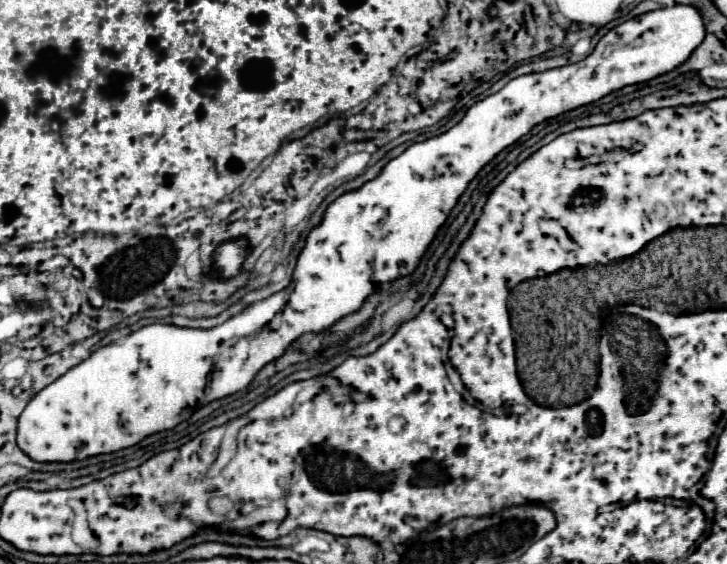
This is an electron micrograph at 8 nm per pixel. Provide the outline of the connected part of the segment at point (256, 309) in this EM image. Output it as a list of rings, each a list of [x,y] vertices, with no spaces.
[[[672,5],[648,11],[610,29],[594,51],[572,65],[548,69],[542,73],[520,75],[498,93],[472,105],[464,119],[442,135],[410,145],[400,157],[392,159],[382,173],[362,189],[344,193],[328,209],[322,223],[306,237],[306,247],[298,257],[292,285],[280,293],[248,305],[236,317],[230,317],[214,329],[180,329],[174,325],[146,325],[122,337],[116,343],[100,347],[86,361],[72,367],[60,379],[44,387],[22,411],[18,419],[18,447],[38,463],[70,463],[102,453],[114,453],[140,443],[144,437],[174,429],[202,405],[242,391],[254,375],[268,363],[280,359],[284,349],[304,333],[322,333],[336,321],[356,313],[378,283],[392,283],[398,277],[414,273],[438,229],[446,223],[476,173],[488,165],[500,151],[516,143],[538,123],[560,113],[594,103],[604,95],[626,85],[644,83],[682,65],[704,41],[702,15],[692,5]]]

